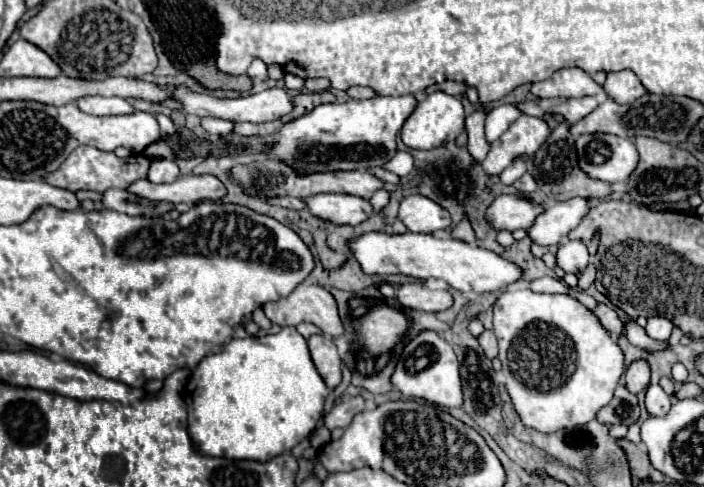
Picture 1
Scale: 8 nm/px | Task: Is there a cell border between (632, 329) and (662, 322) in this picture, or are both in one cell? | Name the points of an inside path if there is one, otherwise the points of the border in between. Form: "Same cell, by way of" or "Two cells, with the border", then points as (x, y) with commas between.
Two cells, with the border (645, 329), (646, 333), (652, 339), (655, 339), (656, 341), (669, 342)

